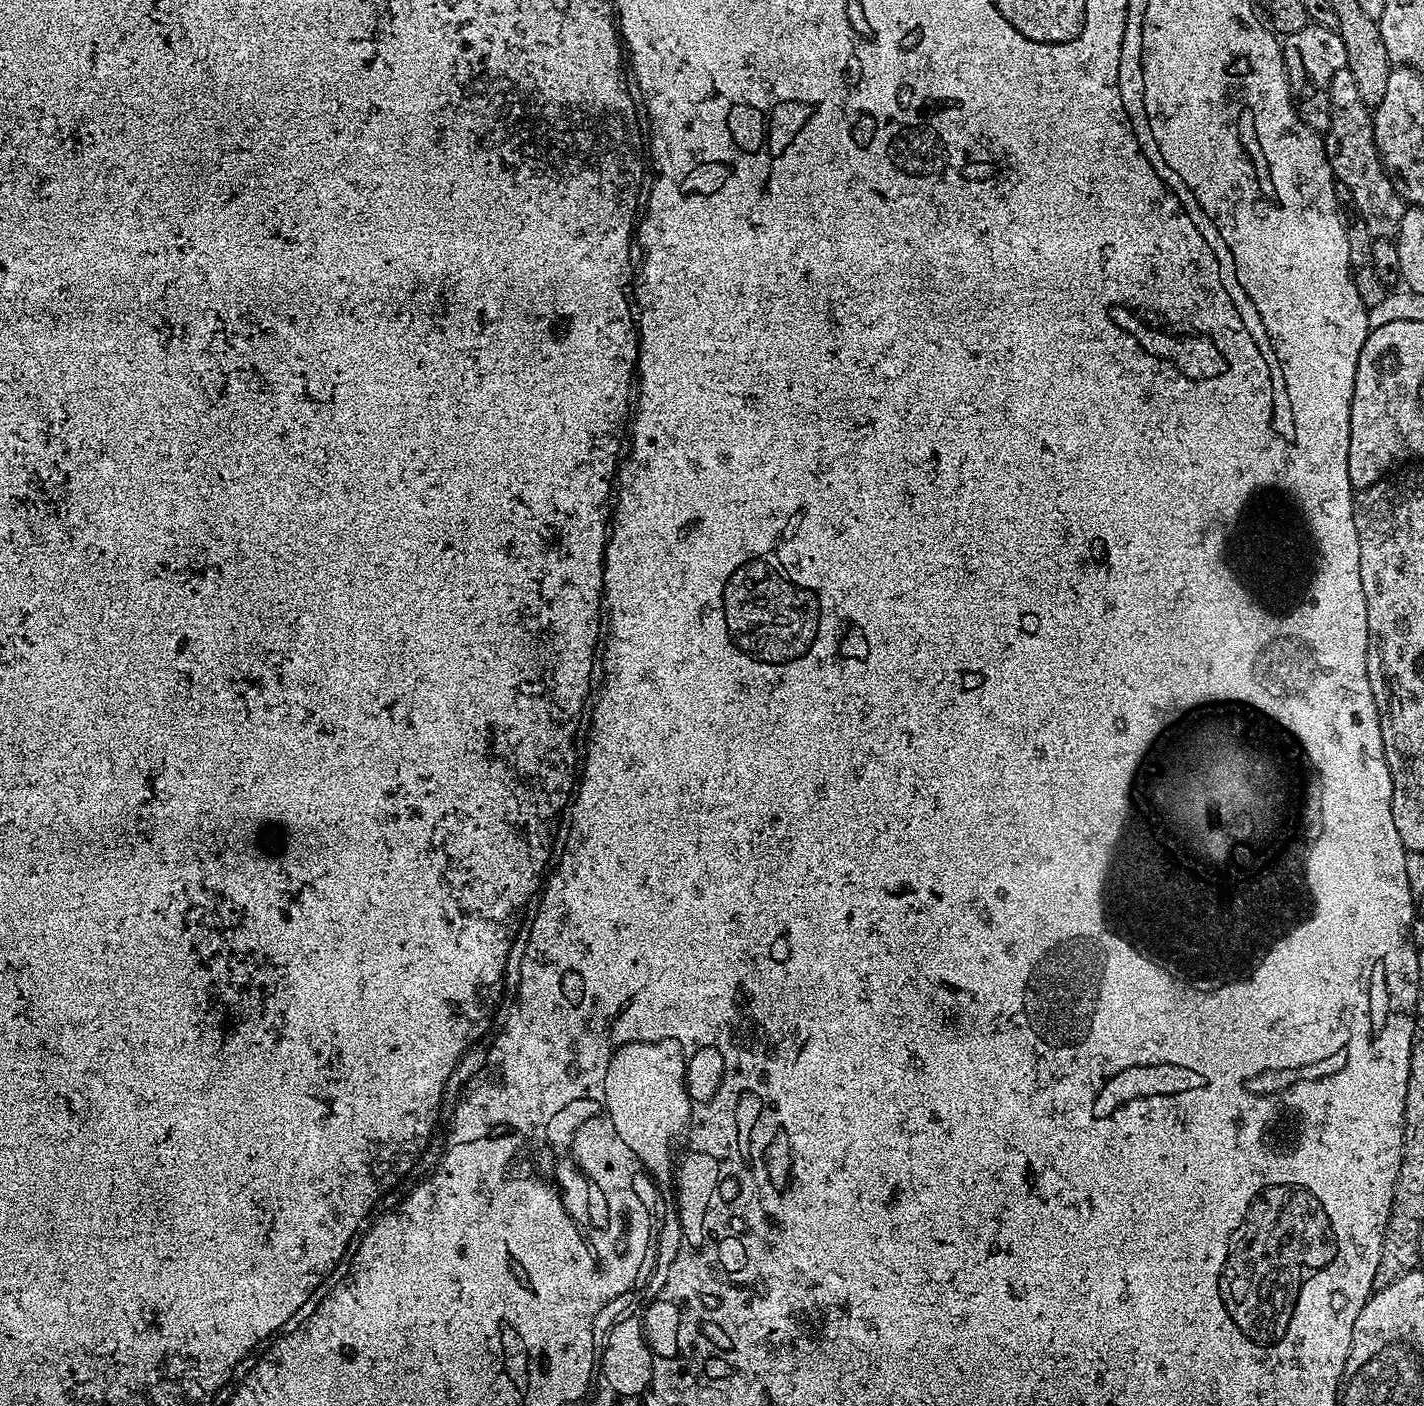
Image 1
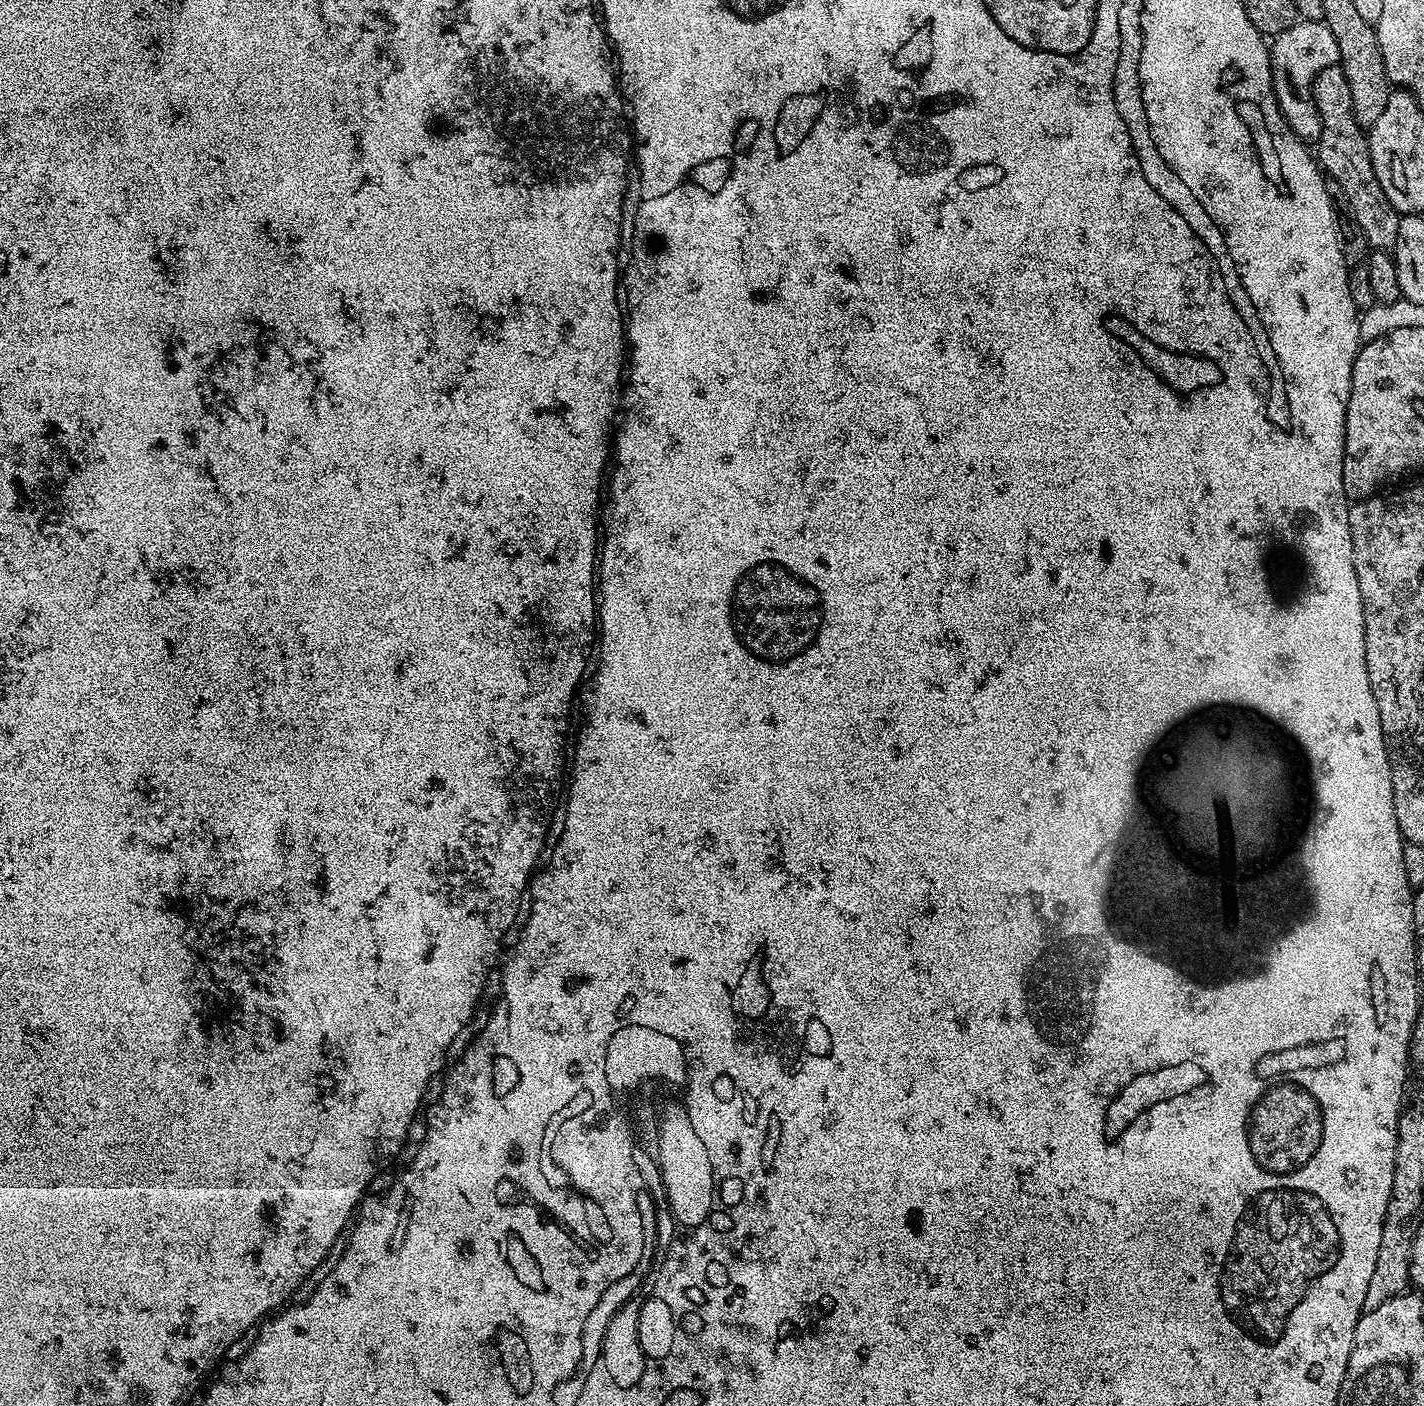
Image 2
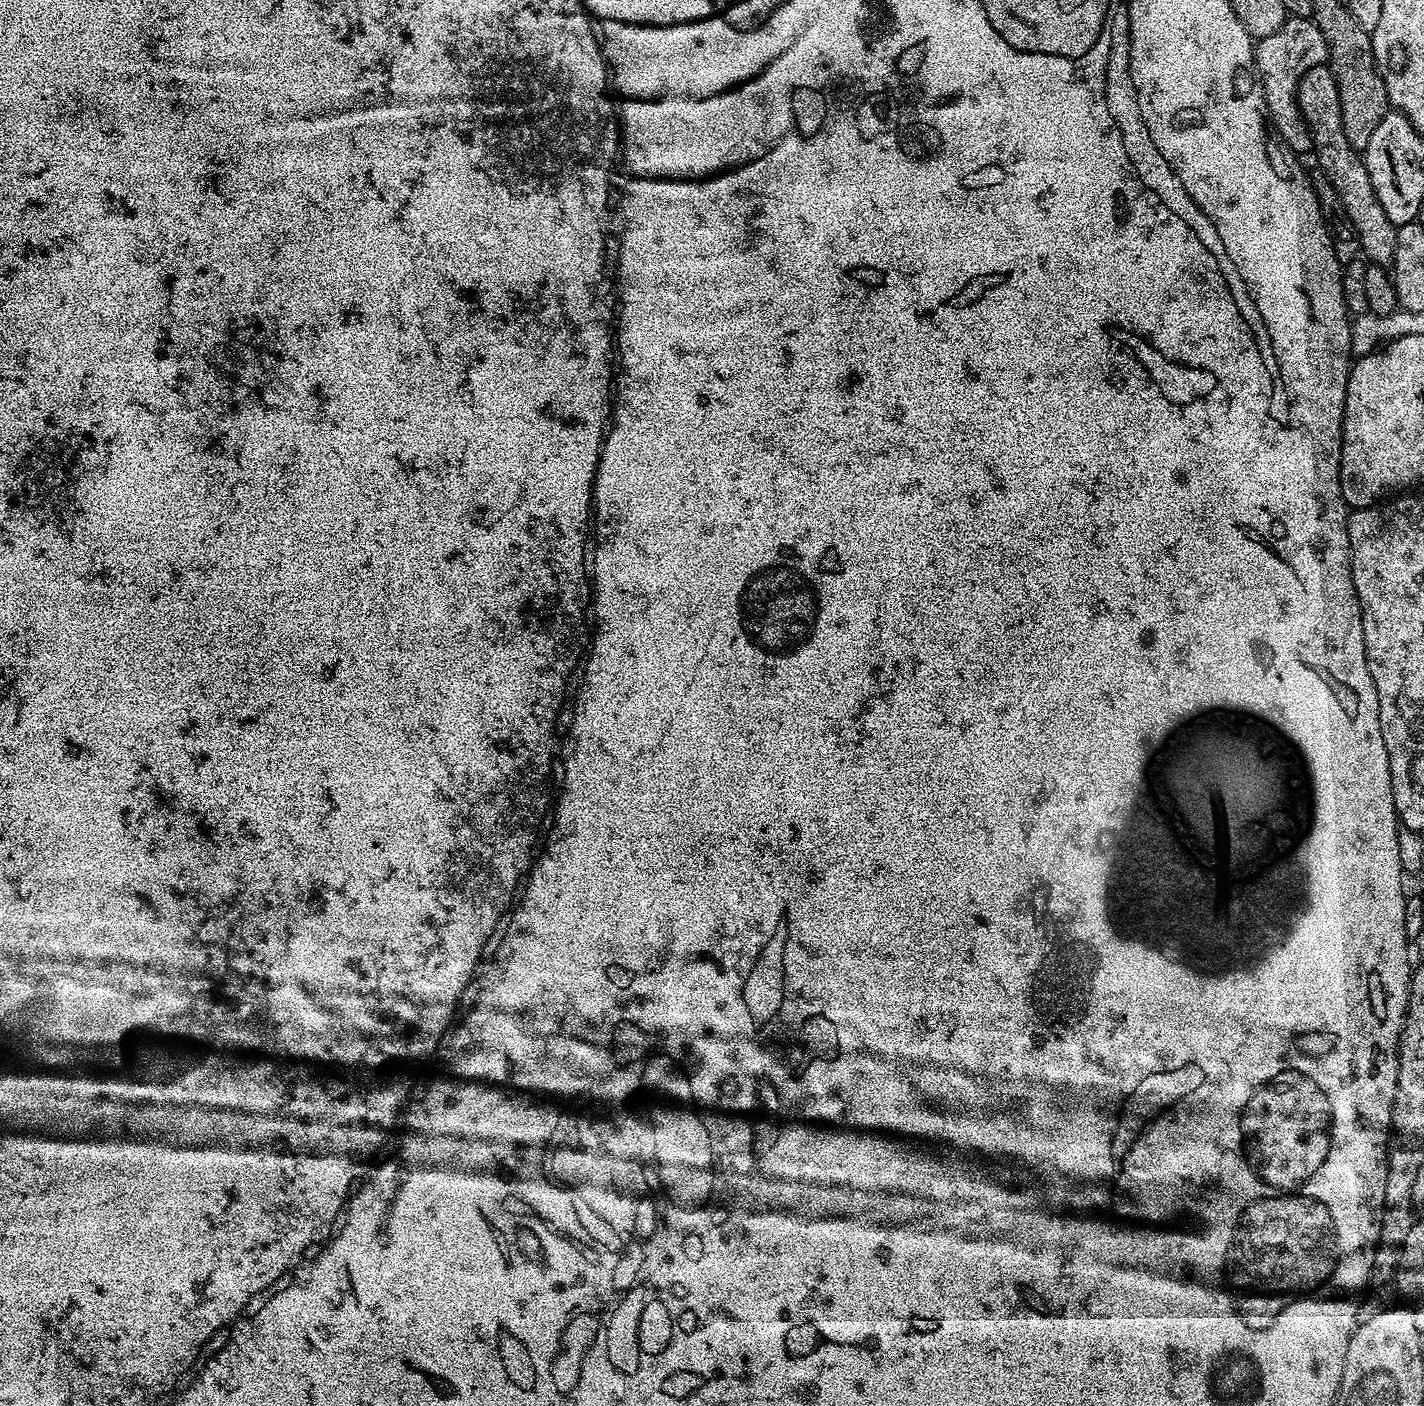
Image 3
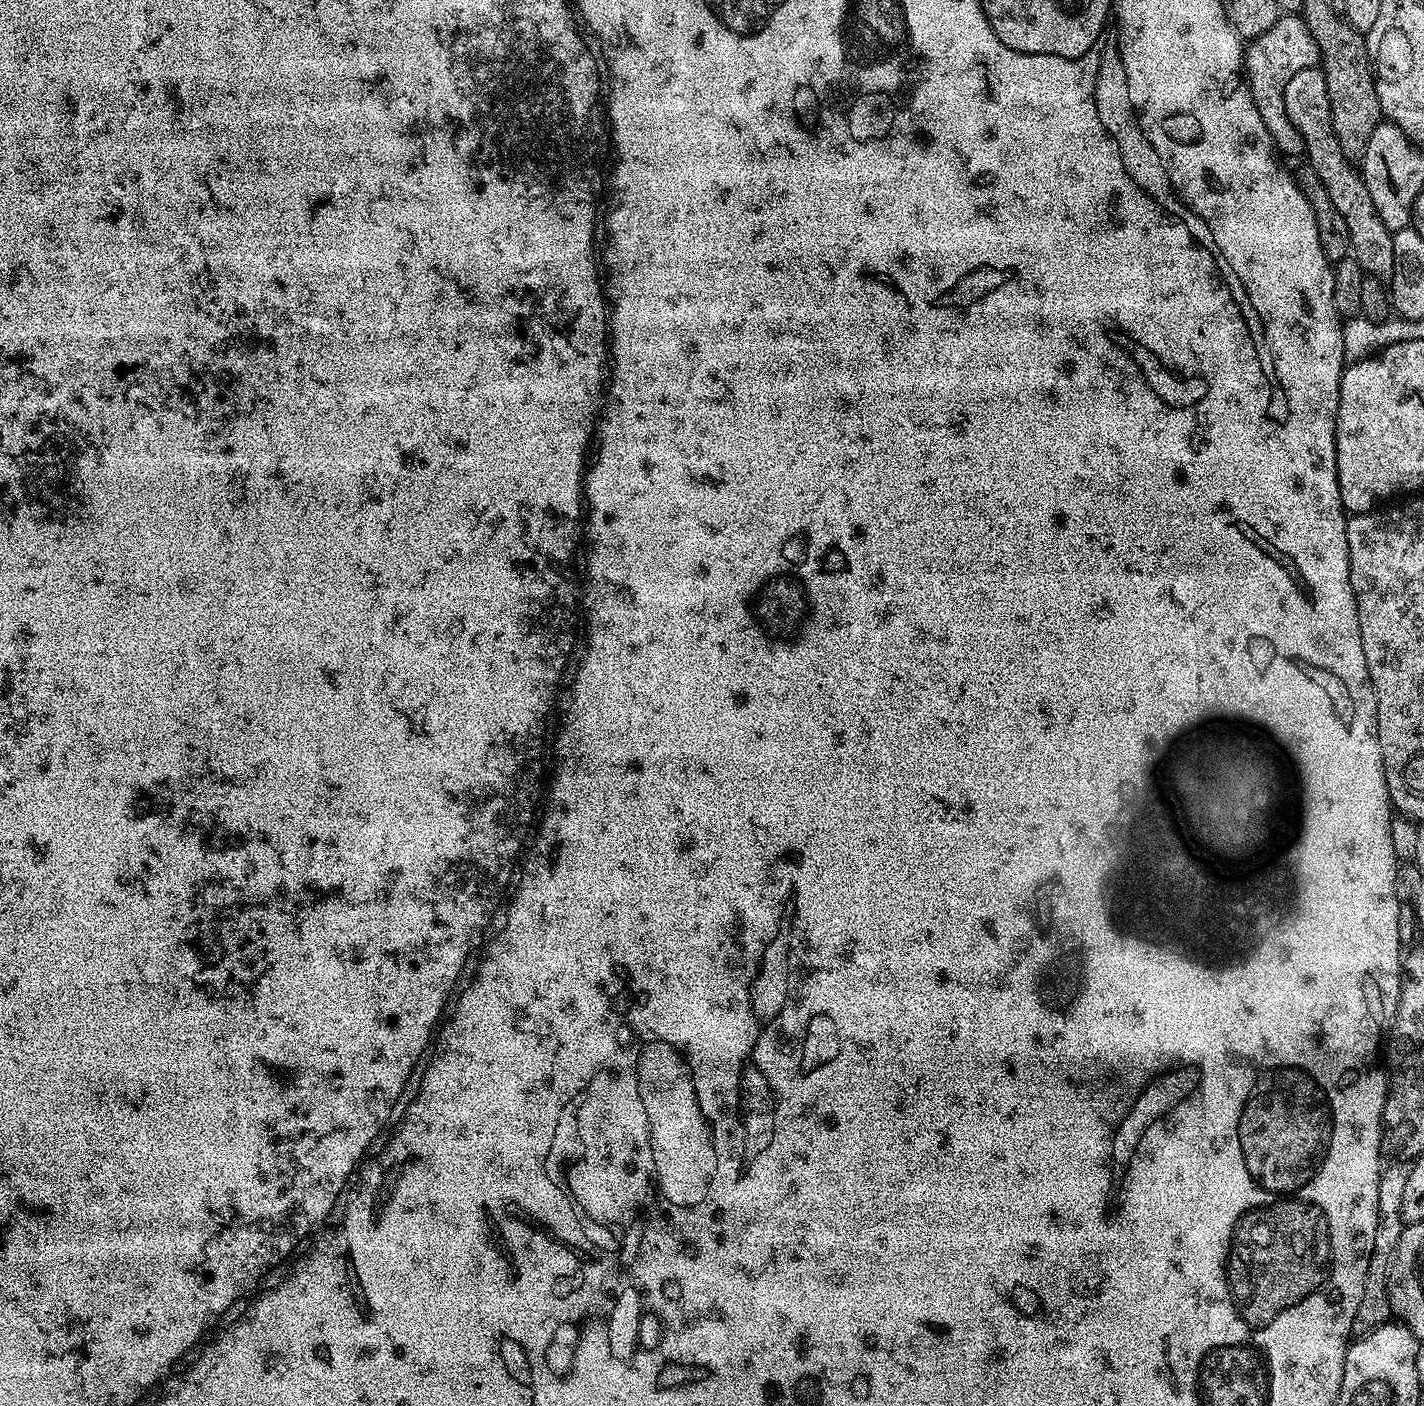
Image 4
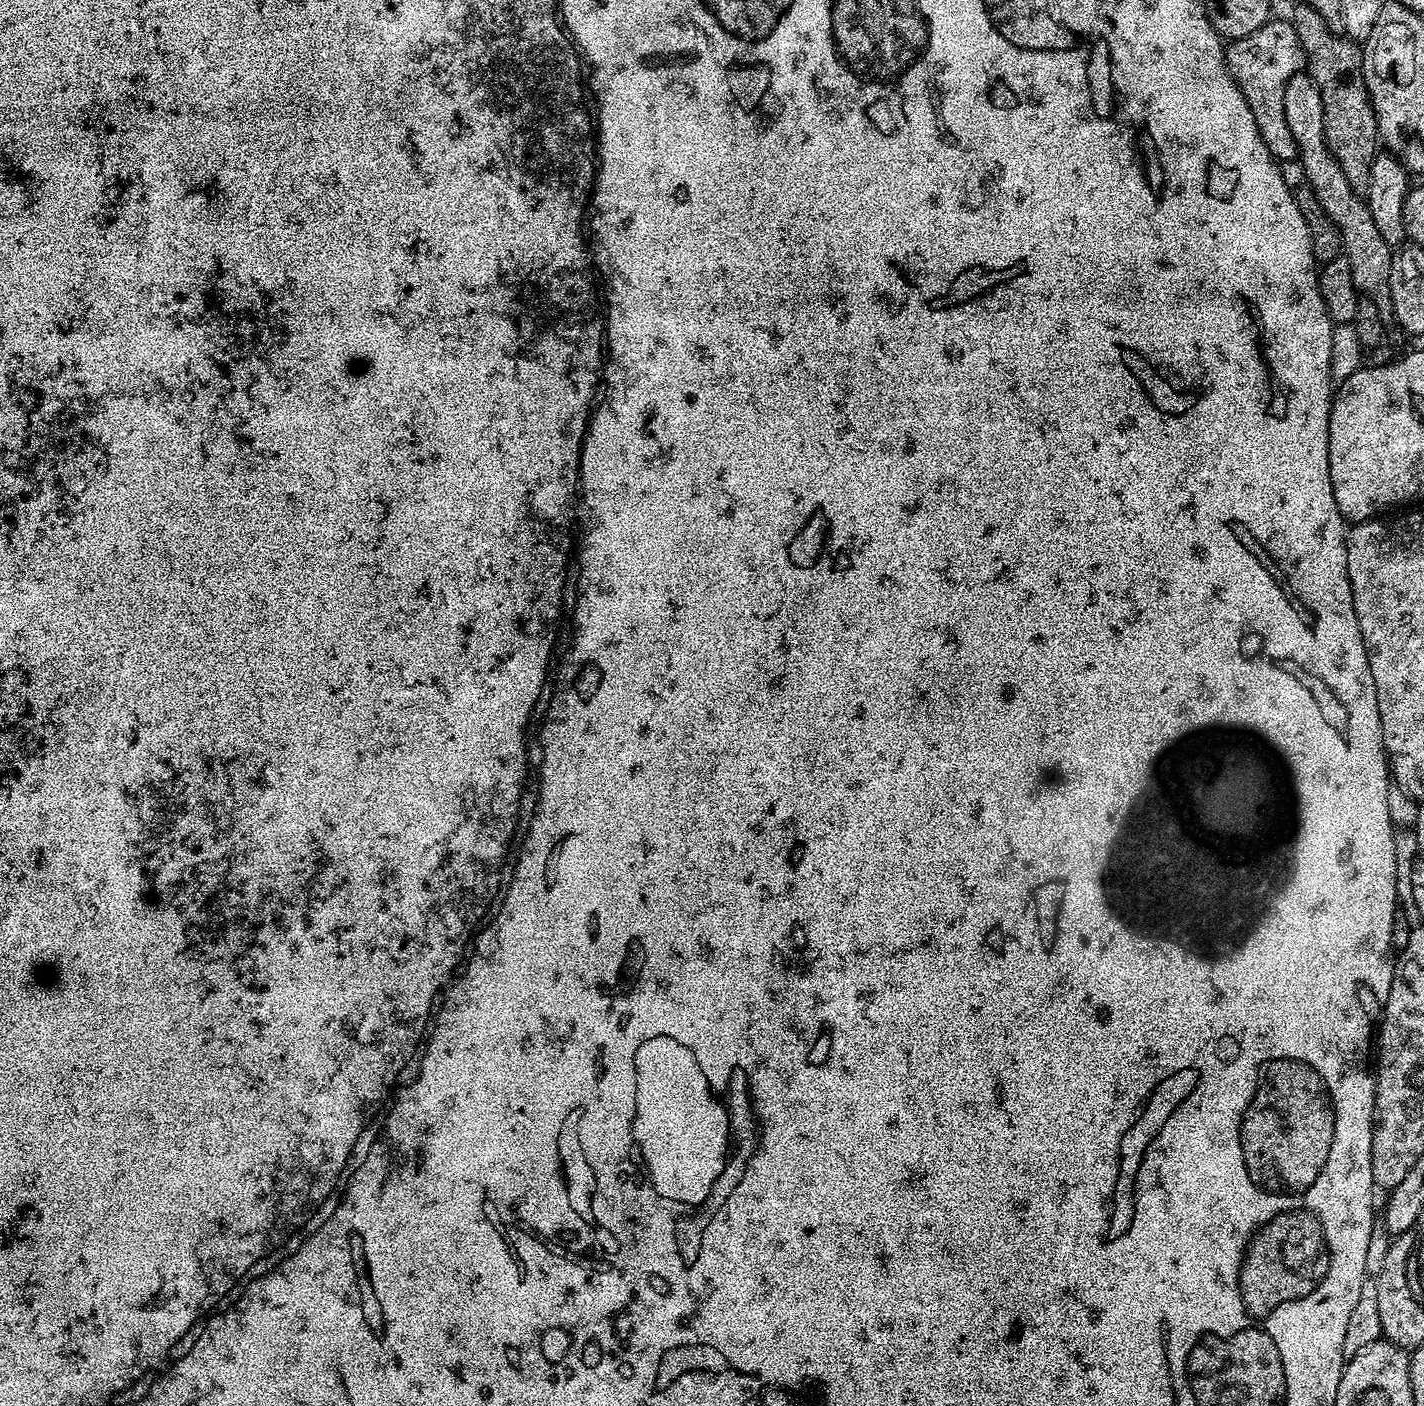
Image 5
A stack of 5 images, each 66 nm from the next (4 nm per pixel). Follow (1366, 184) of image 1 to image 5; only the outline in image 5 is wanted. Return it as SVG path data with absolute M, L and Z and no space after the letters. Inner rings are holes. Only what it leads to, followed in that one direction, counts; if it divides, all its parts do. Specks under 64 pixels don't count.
M1307 71L1295 72L1286 82L1286 95L1282 98L1282 110L1286 110L1286 126L1290 126L1290 134L1294 134L1296 154L1306 170L1306 178L1328 215L1328 220L1340 231L1342 255L1350 262L1350 274L1354 274L1354 286L1365 300L1372 300L1378 306L1381 320L1392 320L1392 303L1390 302L1390 262L1394 251L1393 245L1378 234L1378 226L1374 218L1370 218L1368 201L1363 195L1346 182L1346 174L1342 174L1342 166L1330 154L1330 146L1326 146L1326 126L1322 114L1322 94Z

